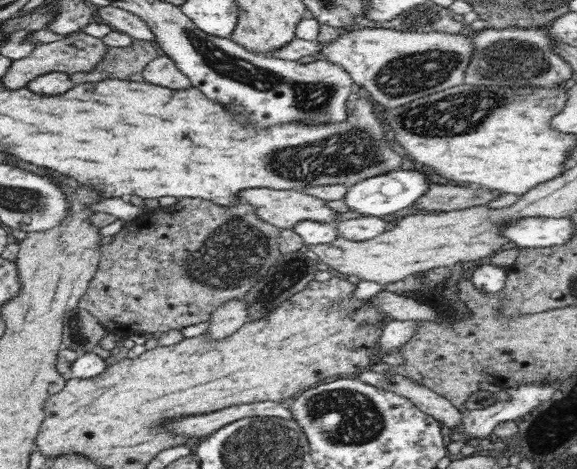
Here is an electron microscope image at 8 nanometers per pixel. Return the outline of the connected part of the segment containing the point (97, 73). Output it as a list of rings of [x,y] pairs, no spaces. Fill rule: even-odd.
[[[133,39],[130,48],[108,47],[102,58],[90,69],[78,71],[70,75],[75,85],[79,83],[95,83],[103,79],[129,79],[129,81],[145,81],[143,71],[149,62],[161,55],[158,47],[151,42]]]

